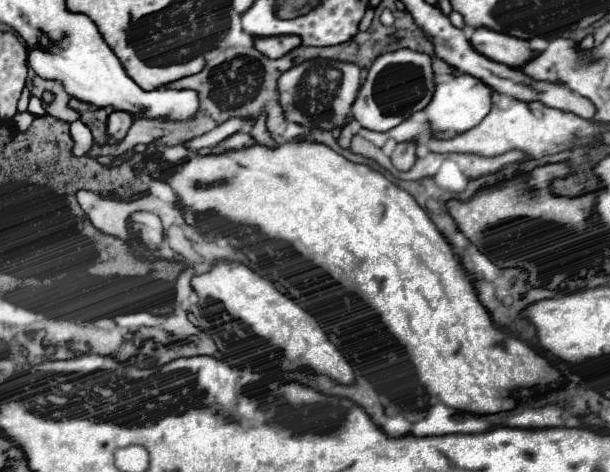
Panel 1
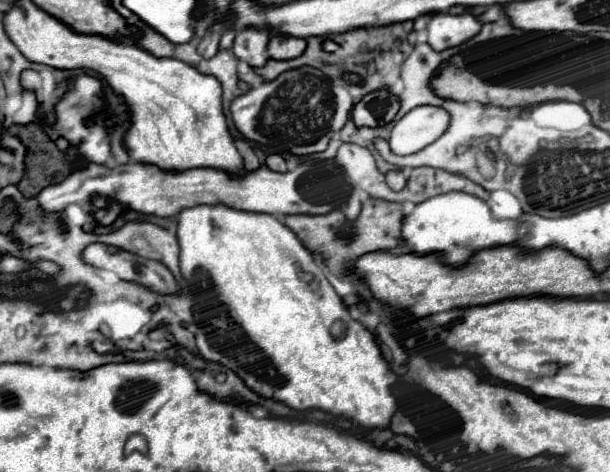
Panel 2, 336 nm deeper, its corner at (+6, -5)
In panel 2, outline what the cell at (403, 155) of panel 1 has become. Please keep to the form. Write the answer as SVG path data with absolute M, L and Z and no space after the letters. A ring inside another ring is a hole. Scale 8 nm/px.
M391 170L391 172L387 172L387 184L393 190L401 190L407 184L407 174L403 170Z

